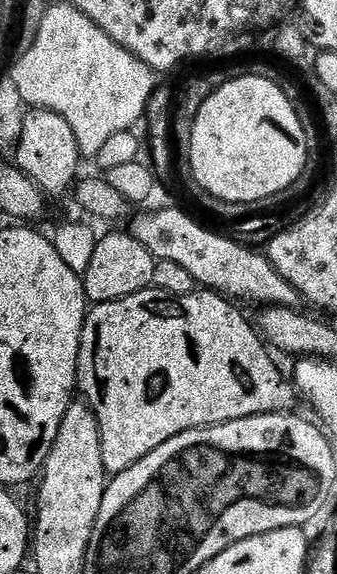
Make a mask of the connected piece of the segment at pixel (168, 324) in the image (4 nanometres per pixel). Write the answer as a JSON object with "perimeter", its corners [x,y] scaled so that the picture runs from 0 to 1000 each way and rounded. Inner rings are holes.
{"perimeter":[[[445,502],[424,509],[401,509],[401,516],[365,516],[365,523],[329,523],[326,526],[285,528],[255,545],[240,598],[234,599],[234,620],[228,622],[228,671],[249,699],[282,718],[294,732],[294,753],[306,774],[306,808],[326,828],[365,822],[389,815],[436,787],[460,787],[472,774],[496,774],[519,760],[531,760],[558,749],[588,749],[605,742],[647,742],[685,732],[721,732],[733,725],[760,721],[840,721],[872,713],[869,699],[884,699],[887,688],[866,664],[834,660],[834,645],[810,632],[813,618],[801,605],[780,594],[766,570],[751,568],[715,549],[712,531],[694,530],[665,512],[629,505],[588,502],[555,516],[507,516],[496,509]]]}

